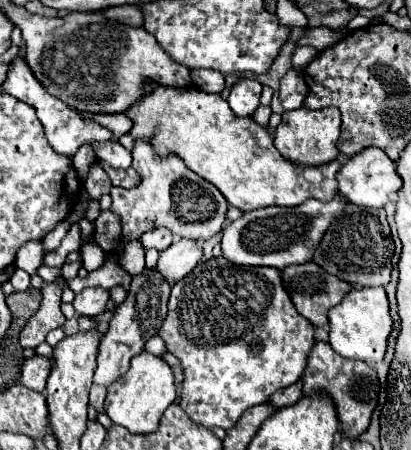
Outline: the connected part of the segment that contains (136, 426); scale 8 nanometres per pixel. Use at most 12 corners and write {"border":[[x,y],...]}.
{"border":[[144,351],[104,407],[130,433],[154,433],[176,401],[170,365]]}

